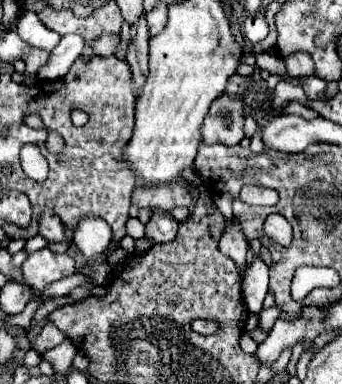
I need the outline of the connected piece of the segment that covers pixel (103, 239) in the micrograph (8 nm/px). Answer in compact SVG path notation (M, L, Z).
M80 219L80 227L74 233L74 245L82 251L88 265L94 265L102 259L102 253L108 249L112 239L112 229L104 219Z

